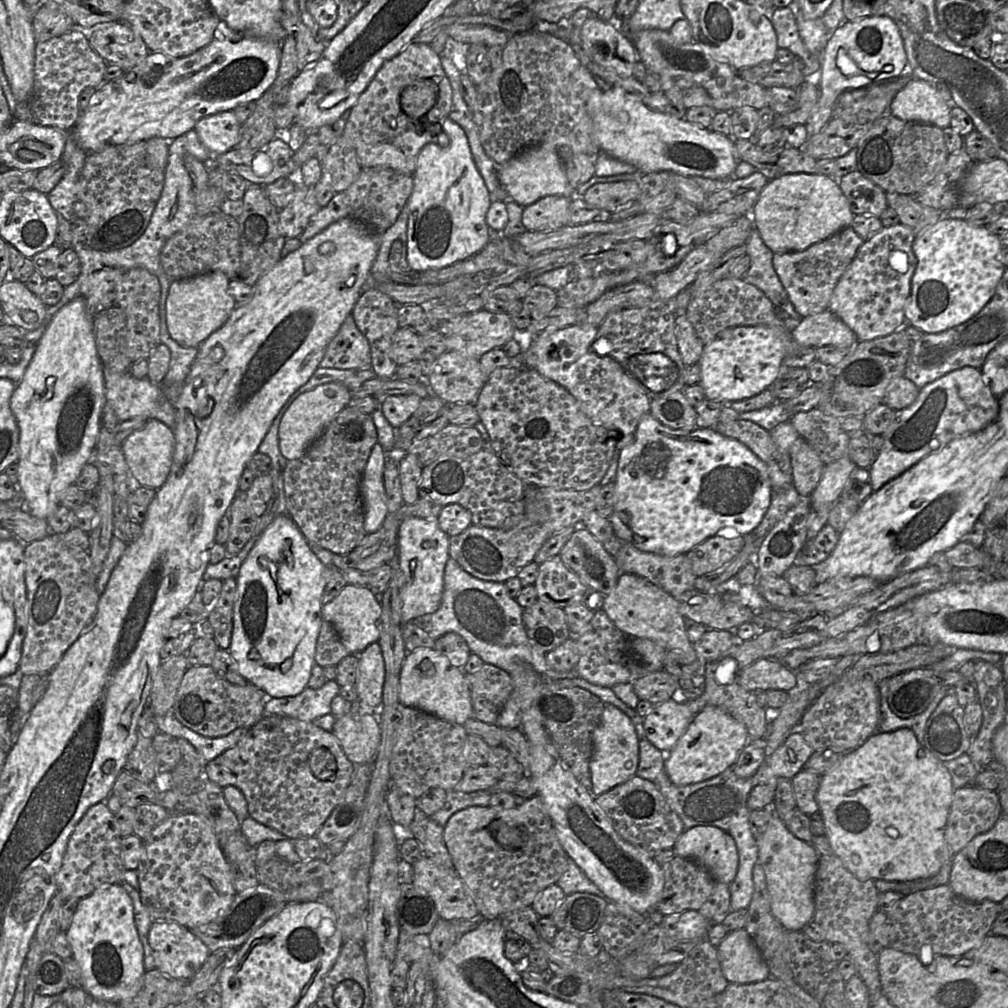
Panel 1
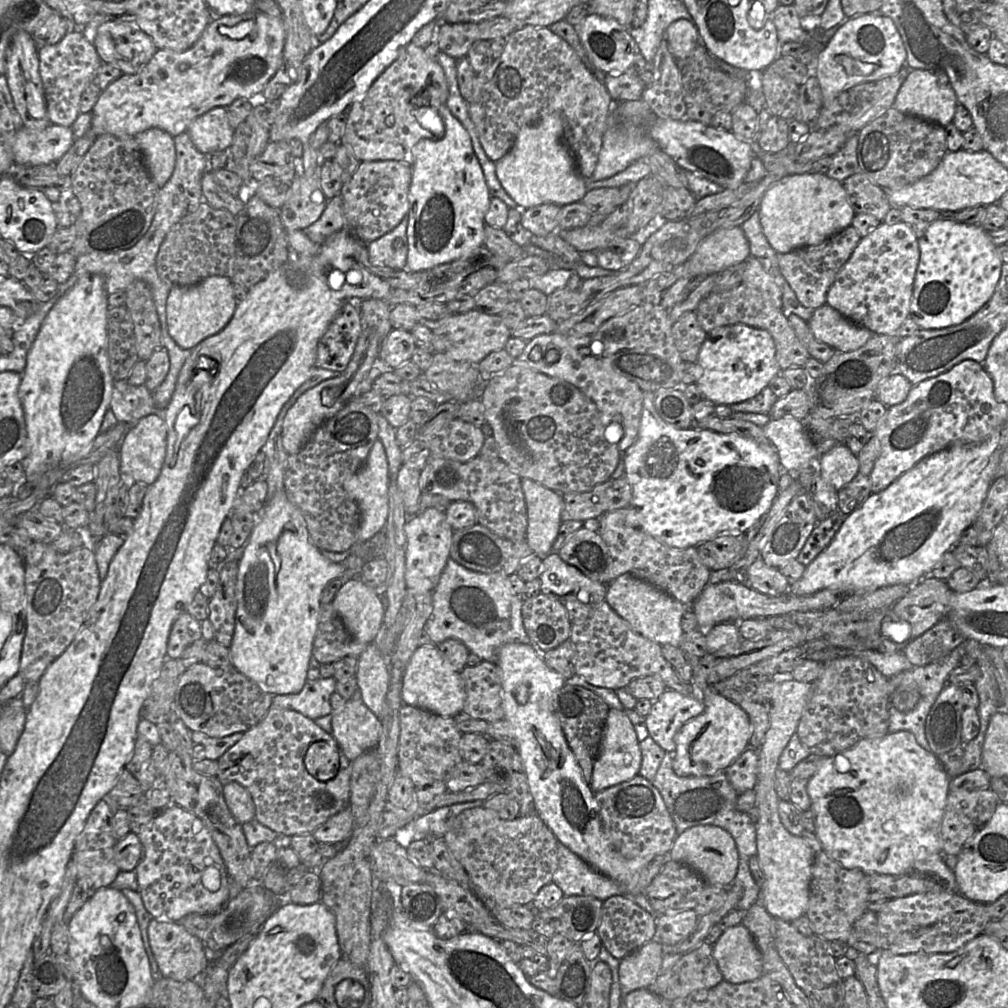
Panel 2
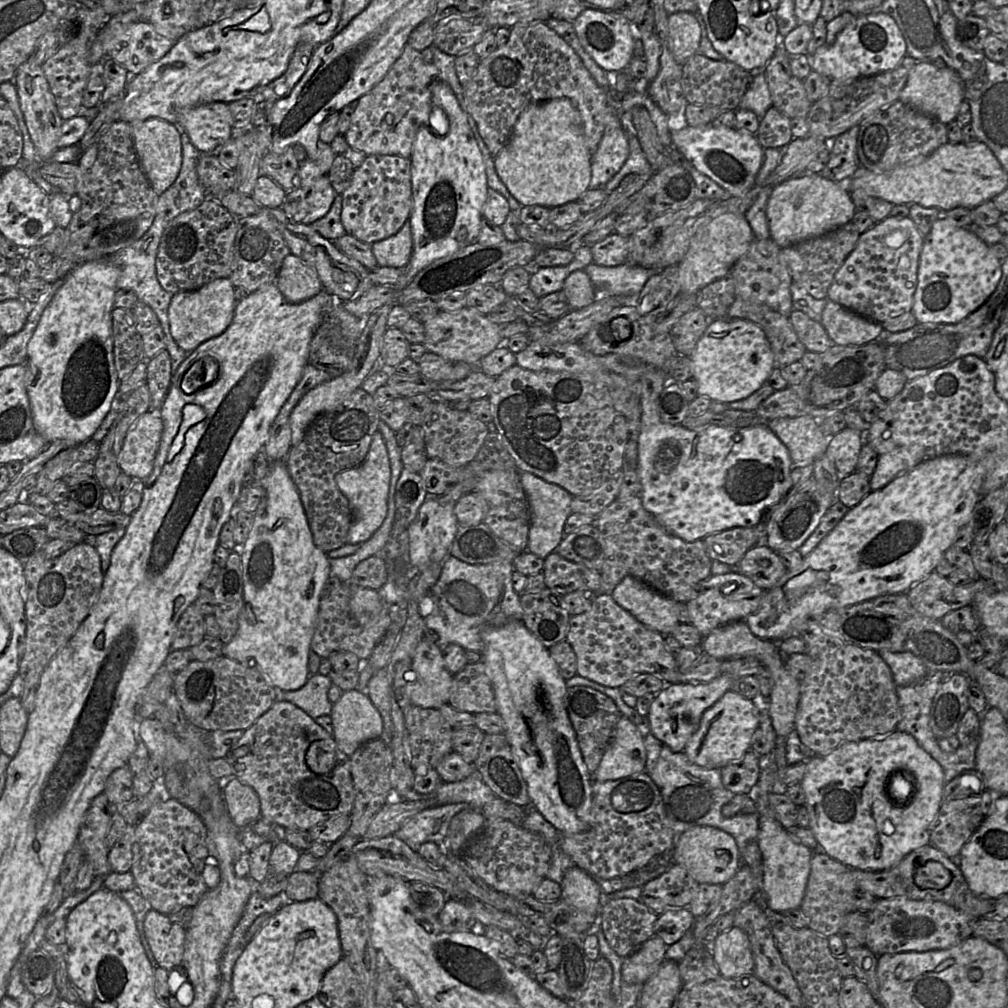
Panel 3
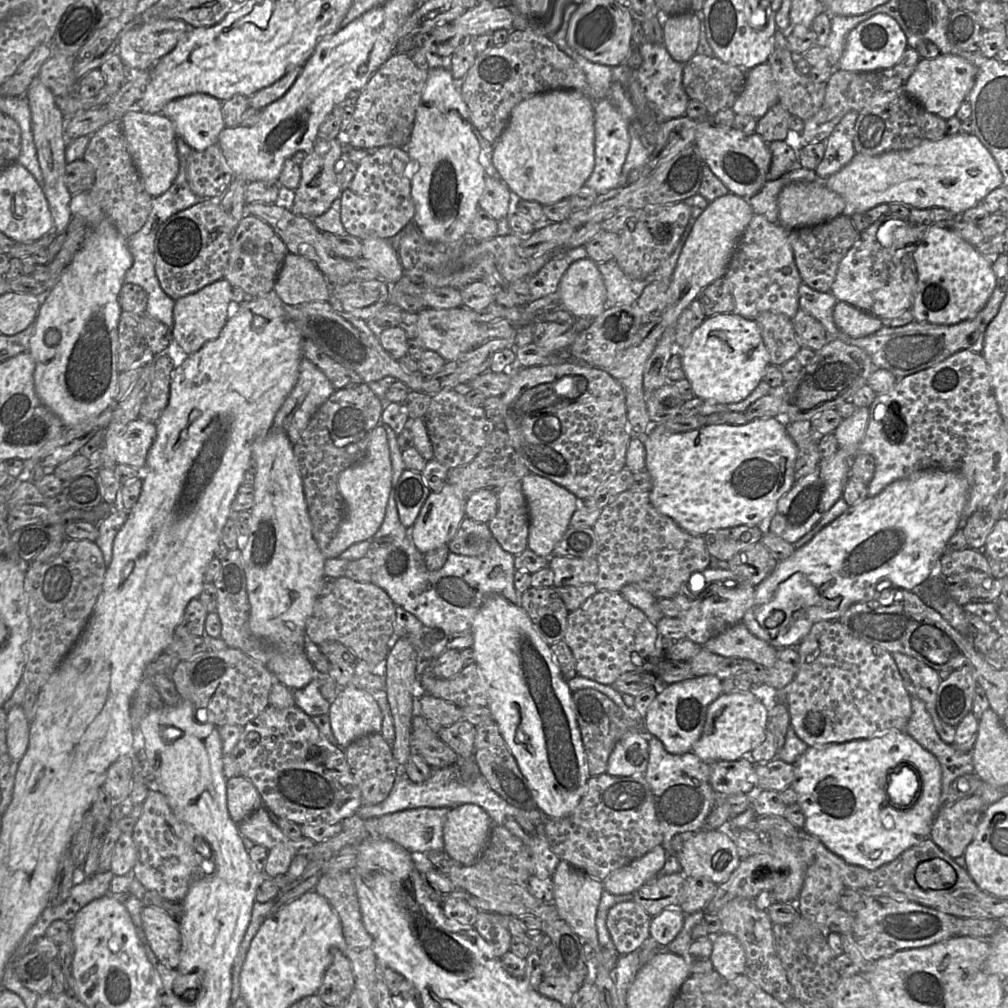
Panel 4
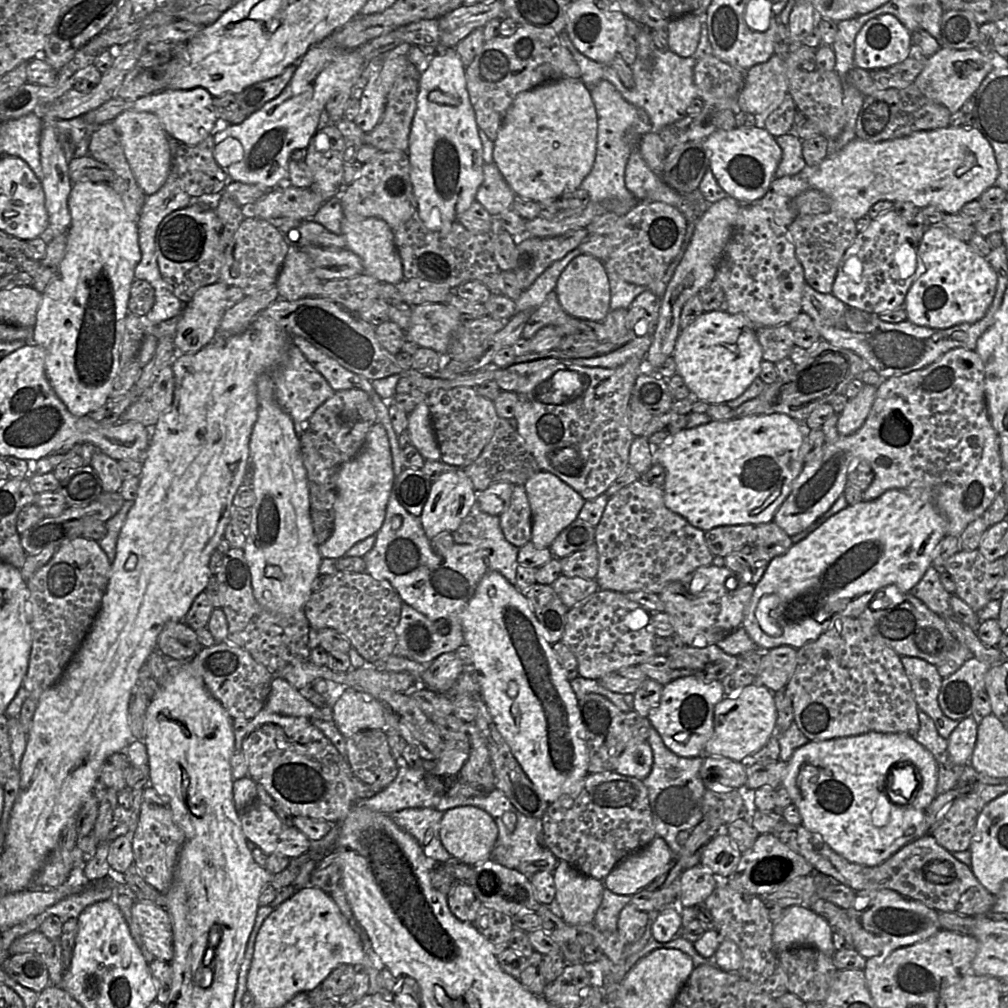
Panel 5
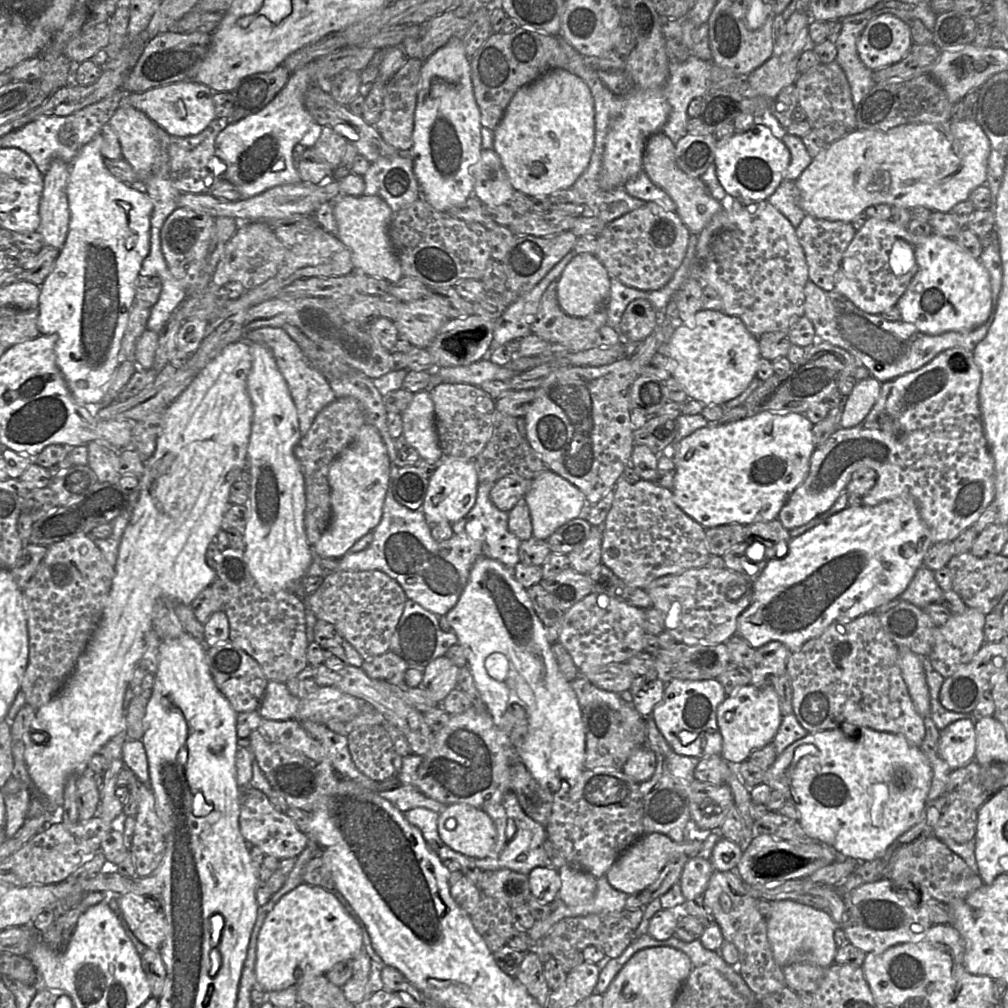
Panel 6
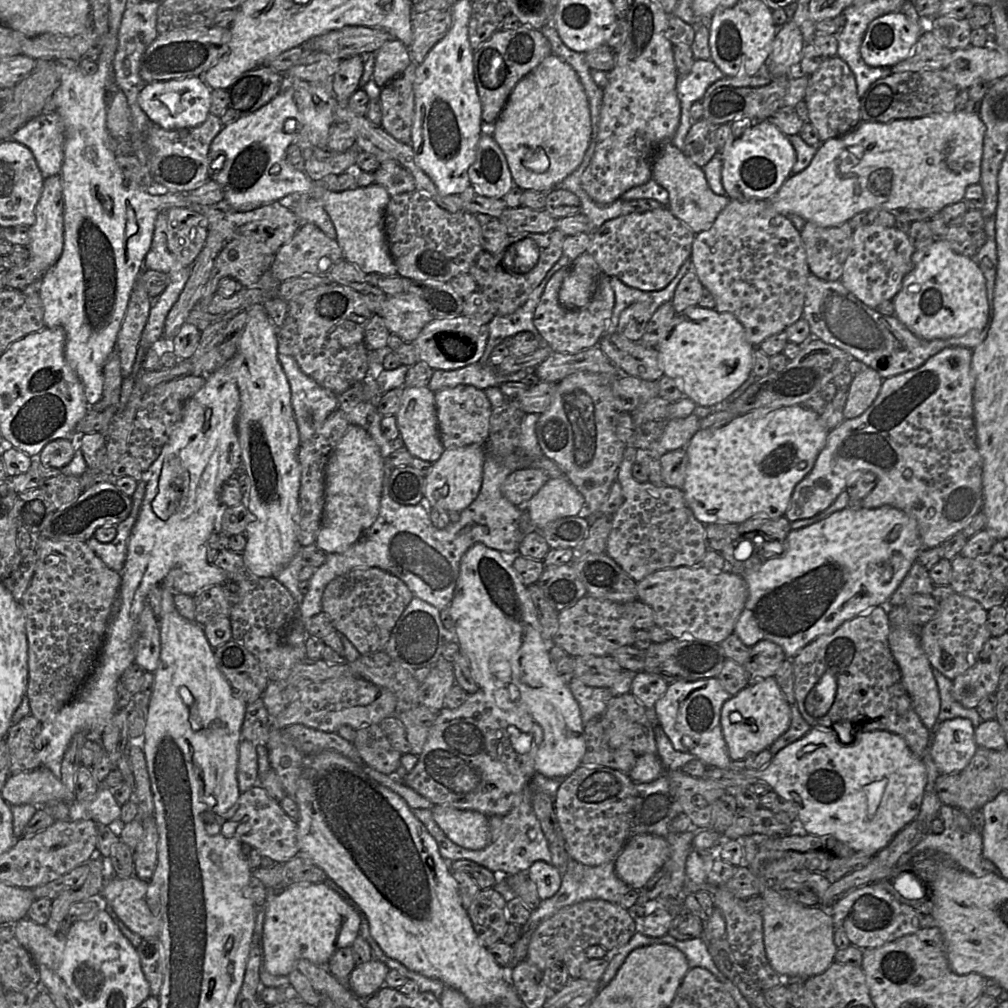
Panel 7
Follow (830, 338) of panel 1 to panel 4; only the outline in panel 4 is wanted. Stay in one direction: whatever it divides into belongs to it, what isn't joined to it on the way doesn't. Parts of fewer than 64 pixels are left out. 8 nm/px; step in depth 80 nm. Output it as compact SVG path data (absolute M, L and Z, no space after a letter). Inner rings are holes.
M840 301L834 307L833 320L840 331L852 338L872 335L882 327L879 318Z

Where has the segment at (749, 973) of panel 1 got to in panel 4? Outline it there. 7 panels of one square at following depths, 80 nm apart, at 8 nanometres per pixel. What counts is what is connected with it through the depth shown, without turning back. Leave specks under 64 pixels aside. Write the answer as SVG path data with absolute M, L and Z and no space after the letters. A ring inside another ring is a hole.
M720 933L713 936L713 950L710 960L714 970L725 978L735 978L745 972L744 949L732 934Z

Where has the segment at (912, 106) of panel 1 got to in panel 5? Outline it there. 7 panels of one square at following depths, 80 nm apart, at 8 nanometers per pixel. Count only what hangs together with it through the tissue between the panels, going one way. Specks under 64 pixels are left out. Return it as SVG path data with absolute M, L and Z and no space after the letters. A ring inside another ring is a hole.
M940 48L928 58L914 84L925 96L945 106L952 114L959 111L969 97L974 96L984 78L994 68L992 59L993 53L984 54L978 49Z

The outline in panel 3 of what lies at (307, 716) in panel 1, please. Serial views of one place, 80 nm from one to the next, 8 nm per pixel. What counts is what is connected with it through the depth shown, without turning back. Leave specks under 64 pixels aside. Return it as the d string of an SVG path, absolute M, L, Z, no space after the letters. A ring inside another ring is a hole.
M313 674L303 687L295 691L279 692L278 698L294 704L309 717L316 719L330 715L332 711L333 704L328 700L328 690L332 684L328 675Z

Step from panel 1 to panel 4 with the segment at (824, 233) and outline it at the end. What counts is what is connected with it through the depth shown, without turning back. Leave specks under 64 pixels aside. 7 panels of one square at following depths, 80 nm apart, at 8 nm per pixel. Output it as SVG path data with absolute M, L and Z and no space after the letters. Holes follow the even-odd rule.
M823 180L793 182L786 185L778 196L778 224L788 231L818 225L843 214L845 206L844 199L828 189Z

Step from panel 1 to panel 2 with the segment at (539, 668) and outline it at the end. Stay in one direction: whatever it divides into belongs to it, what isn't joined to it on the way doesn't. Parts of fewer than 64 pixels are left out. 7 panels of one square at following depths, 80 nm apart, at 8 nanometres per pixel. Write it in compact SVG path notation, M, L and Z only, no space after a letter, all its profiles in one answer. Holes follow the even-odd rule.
M450 557L432 596L432 613L425 624L424 632L427 632L437 645L447 639L457 639L471 653L476 654L481 660L489 662L496 662L500 648L507 643L533 646L533 641L528 636L523 623L522 599L514 592L509 576L503 573L487 574L469 570Z

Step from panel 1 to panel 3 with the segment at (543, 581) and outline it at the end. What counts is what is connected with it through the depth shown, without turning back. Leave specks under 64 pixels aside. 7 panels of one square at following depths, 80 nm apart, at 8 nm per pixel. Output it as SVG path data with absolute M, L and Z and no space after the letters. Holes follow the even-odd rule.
M553 552L544 559L542 572L546 588L560 595L577 590L591 590L595 594L601 594L601 576L598 571L569 561L558 552Z

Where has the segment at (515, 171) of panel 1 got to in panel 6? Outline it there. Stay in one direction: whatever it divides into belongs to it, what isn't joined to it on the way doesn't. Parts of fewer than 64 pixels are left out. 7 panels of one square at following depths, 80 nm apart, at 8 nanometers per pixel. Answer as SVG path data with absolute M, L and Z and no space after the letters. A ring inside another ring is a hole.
M553 69L521 87L512 97L494 130L493 150L499 156L513 189L529 197L549 196L571 188L587 169L595 142L594 101L587 84L566 69Z

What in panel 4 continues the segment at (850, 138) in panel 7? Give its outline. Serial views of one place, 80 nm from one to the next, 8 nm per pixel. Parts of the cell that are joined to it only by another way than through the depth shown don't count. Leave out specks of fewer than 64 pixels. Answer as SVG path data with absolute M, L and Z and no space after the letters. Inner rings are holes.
M945 135L938 141L877 156L856 153L840 171L823 179L825 186L845 201L843 214L865 214L882 204L900 203L910 208L945 208L961 215L976 206L994 189L1001 187L1003 175L987 148L975 135Z

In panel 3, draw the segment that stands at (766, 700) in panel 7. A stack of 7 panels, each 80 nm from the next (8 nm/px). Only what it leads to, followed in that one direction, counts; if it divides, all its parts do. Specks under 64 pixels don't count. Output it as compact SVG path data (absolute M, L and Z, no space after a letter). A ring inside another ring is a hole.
M728 690L703 713L699 728L687 742L684 753L692 763L698 766L706 769L720 769L742 759L746 752L751 749L753 734L759 721L760 712L753 700Z

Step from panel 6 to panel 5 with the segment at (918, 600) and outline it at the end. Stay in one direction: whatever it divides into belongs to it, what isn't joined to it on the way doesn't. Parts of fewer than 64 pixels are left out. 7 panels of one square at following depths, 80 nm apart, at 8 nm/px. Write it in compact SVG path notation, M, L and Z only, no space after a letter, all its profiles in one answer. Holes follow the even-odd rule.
M931 565L908 593L920 599L930 610L942 618L953 616L950 608L951 594L943 587L938 568Z

